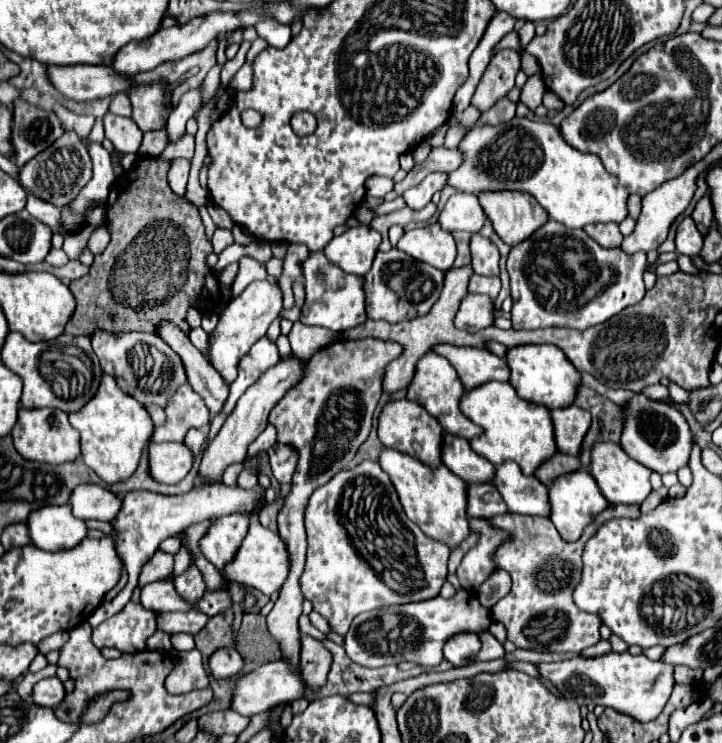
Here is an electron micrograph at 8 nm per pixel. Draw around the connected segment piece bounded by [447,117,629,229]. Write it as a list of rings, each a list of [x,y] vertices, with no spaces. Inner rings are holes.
[[[513,117],[509,123],[499,125],[475,125],[457,145],[463,151],[463,163],[447,175],[447,185],[479,195],[481,191],[523,191],[537,199],[537,203],[549,213],[551,219],[561,221],[565,227],[585,227],[589,223],[621,223],[627,217],[627,189],[605,171],[597,155],[575,151],[563,137],[559,127],[551,123],[531,121],[527,117]]]

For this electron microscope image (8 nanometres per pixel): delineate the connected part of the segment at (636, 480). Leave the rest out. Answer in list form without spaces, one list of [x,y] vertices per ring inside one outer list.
[[[595,443],[593,455],[591,455],[591,475],[599,483],[599,489],[609,503],[627,503],[627,505],[637,503],[639,505],[651,493],[651,483],[649,483],[651,471],[645,465],[631,459],[621,449],[621,445],[615,445],[615,443]]]

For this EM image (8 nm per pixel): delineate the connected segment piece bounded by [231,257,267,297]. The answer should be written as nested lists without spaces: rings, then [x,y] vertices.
[[[243,257],[239,261],[239,273],[231,285],[231,297],[241,295],[241,291],[249,284],[256,280],[264,280],[267,278],[267,271],[264,264],[250,258]]]

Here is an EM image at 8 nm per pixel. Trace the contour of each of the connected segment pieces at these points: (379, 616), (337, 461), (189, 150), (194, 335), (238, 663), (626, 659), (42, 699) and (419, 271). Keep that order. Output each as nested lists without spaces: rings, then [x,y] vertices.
[[[459,589],[451,599],[437,595],[435,599],[427,599],[423,603],[389,605],[357,615],[351,623],[349,633],[345,635],[345,651],[357,665],[363,667],[385,667],[391,663],[413,661],[419,667],[431,669],[445,661],[443,643],[447,643],[451,635],[467,631],[479,635],[487,631],[489,625],[489,609],[479,603],[477,593]]]
[[[339,339],[333,345],[319,349],[311,357],[303,379],[295,387],[291,387],[291,391],[277,403],[277,407],[269,415],[269,421],[277,427],[277,441],[291,443],[299,451],[299,463],[293,475],[291,493],[285,497],[285,505],[277,517],[279,535],[289,551],[291,567],[275,605],[267,615],[269,633],[279,641],[283,659],[291,659],[291,663],[299,663],[301,649],[297,619],[301,615],[303,593],[299,587],[299,579],[303,573],[307,551],[303,509],[309,495],[317,487],[325,485],[335,473],[345,469],[355,457],[359,445],[369,437],[373,427],[373,413],[381,399],[381,381],[385,367],[389,361],[397,359],[401,351],[403,347],[399,347],[399,343],[383,339]]]
[[[185,133],[175,145],[165,147],[165,151],[161,153],[161,159],[167,159],[167,161],[171,161],[175,157],[189,157],[191,159],[193,157],[193,149],[195,149],[195,139]]]
[[[197,327],[197,329],[191,329],[191,333],[189,333],[189,339],[191,339],[191,343],[195,343],[195,347],[207,357],[207,339],[209,339],[209,335],[201,329],[201,327]]]
[[[223,647],[209,657],[209,667],[215,679],[225,679],[231,675],[239,675],[239,671],[243,669],[243,659],[235,647]]]
[[[607,653],[601,657],[591,659],[567,659],[559,663],[539,663],[539,671],[543,677],[555,683],[555,687],[563,693],[563,697],[577,701],[579,705],[585,705],[587,701],[593,701],[595,705],[613,707],[619,713],[631,715],[637,721],[653,721],[661,709],[665,707],[671,689],[673,689],[673,665],[651,661],[643,653],[631,655],[625,653]]]
[[[55,675],[55,677],[47,677],[43,681],[39,681],[33,687],[33,701],[39,705],[47,705],[47,707],[57,707],[63,699],[65,699],[65,687],[63,681]]]
[[[391,249],[387,253],[377,251],[371,271],[365,275],[365,297],[367,297],[367,317],[373,321],[401,323],[415,317],[427,315],[443,289],[445,273],[423,263],[423,261],[403,261],[401,263],[399,249]]]

